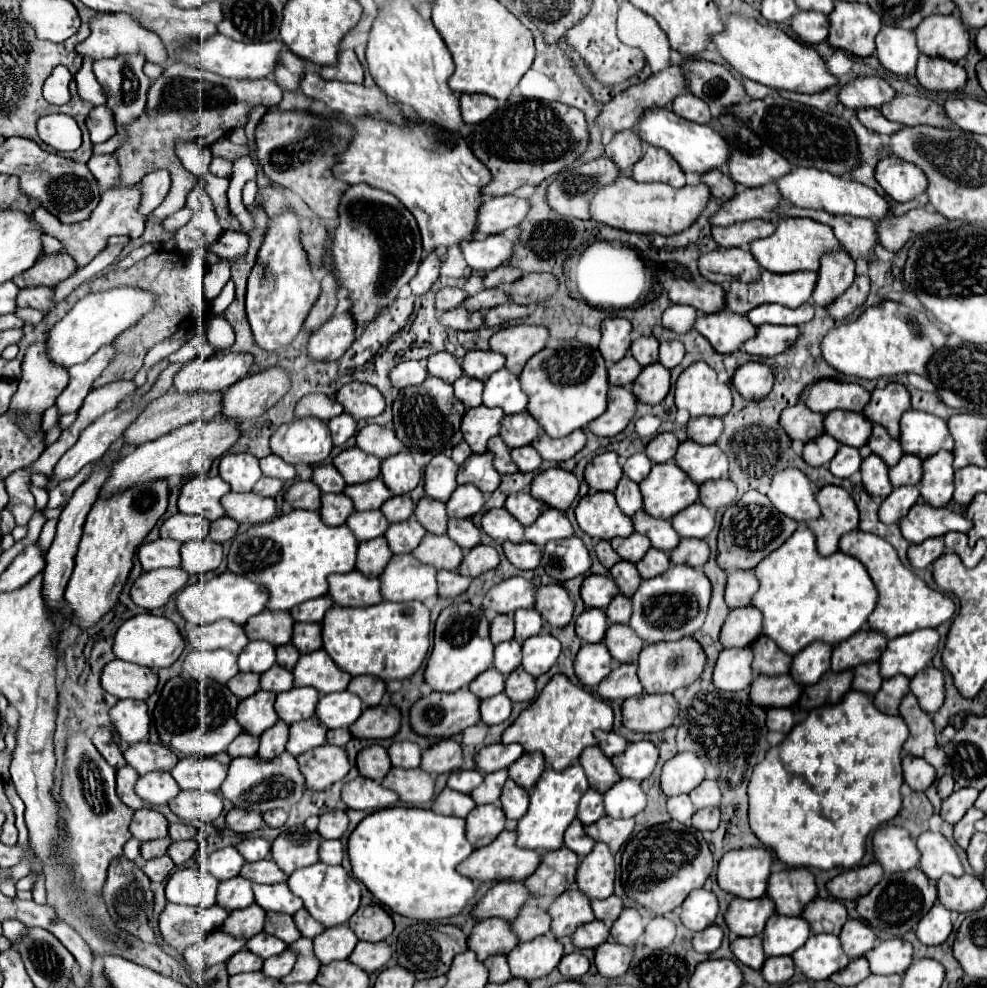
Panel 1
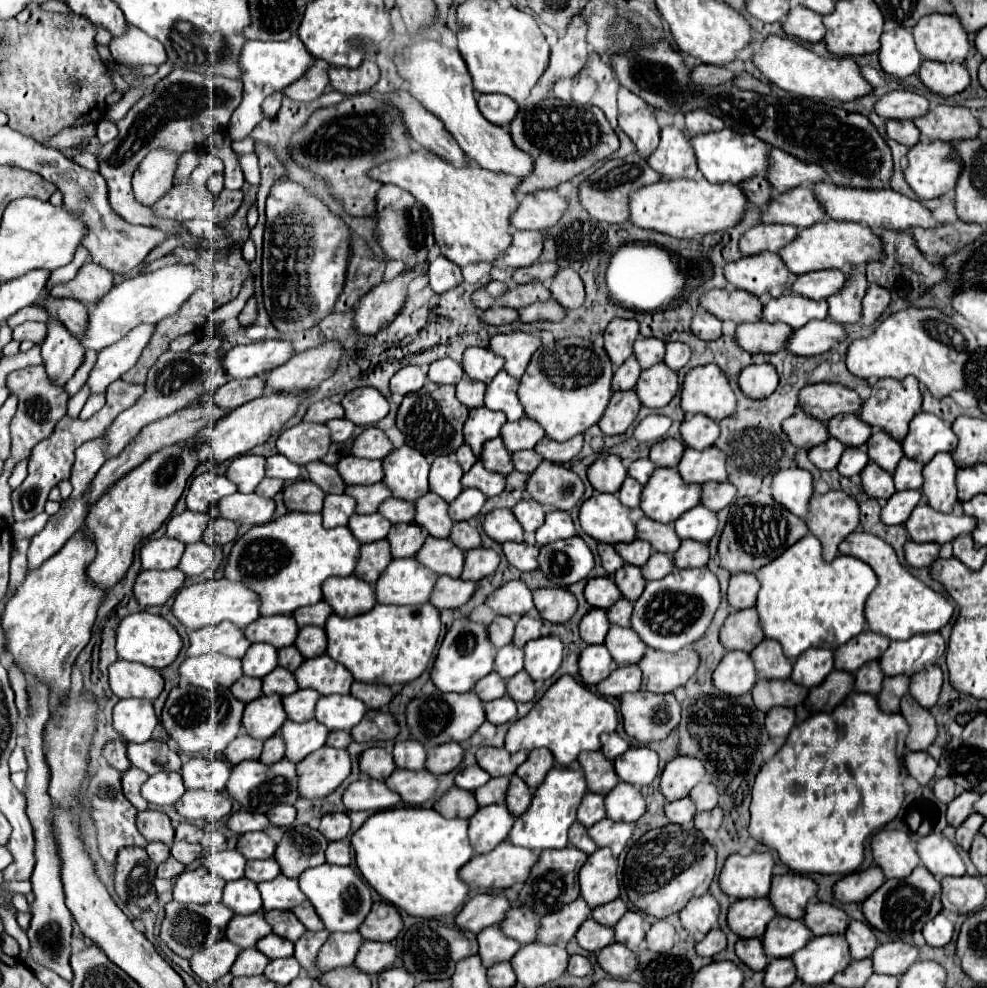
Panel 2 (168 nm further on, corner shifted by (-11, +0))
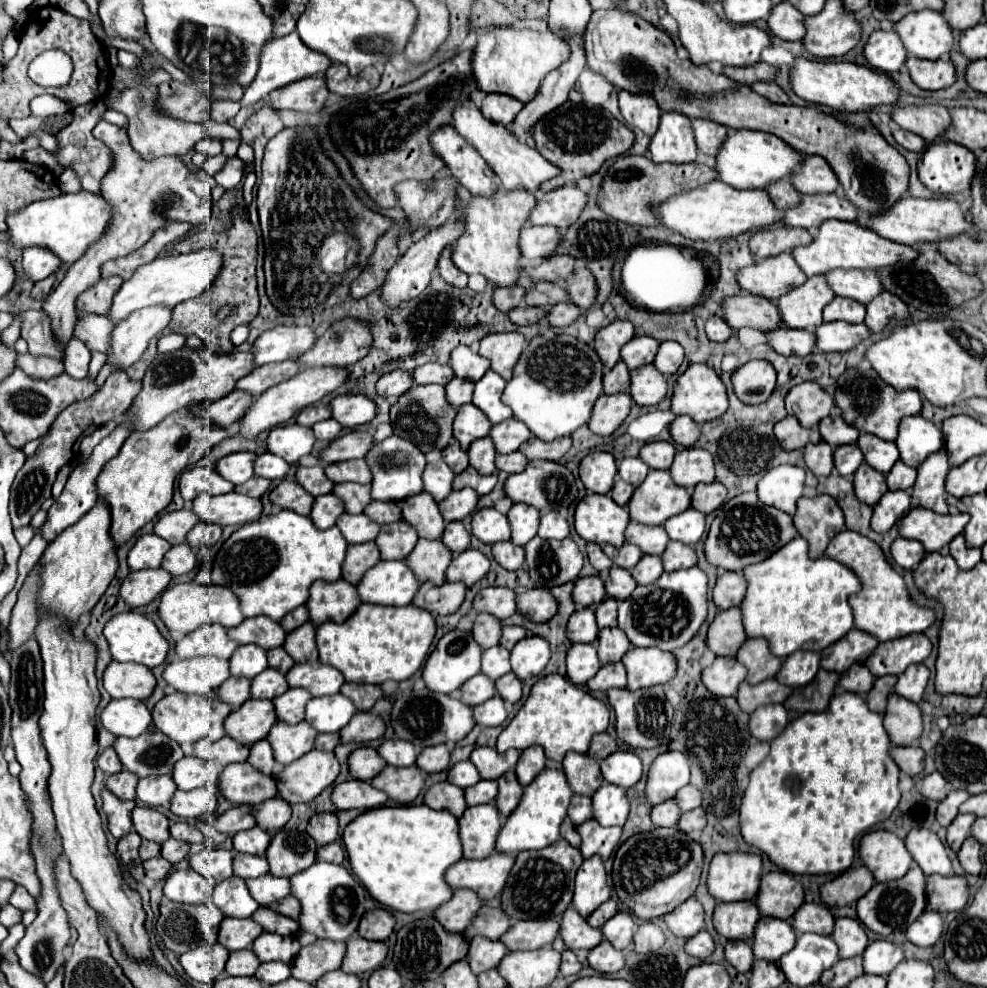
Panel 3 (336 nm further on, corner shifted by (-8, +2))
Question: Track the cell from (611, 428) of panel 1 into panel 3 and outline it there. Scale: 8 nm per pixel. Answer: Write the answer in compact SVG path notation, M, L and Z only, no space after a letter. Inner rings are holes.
M602 394L600 400L596 400L596 408L592 410L592 420L588 422L588 428L598 436L610 436L630 414L630 408L630 394Z

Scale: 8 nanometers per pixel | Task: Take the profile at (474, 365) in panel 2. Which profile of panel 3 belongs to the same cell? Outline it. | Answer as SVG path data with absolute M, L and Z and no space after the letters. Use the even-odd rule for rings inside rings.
M458 346L452 350L450 366L458 378L472 380L472 382L480 380L486 374L486 370L490 368L488 360L484 360L480 354L470 350L468 346Z

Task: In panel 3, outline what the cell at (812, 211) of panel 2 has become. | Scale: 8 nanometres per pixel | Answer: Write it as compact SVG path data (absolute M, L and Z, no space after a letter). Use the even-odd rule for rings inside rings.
M804 194L802 202L796 208L786 210L784 224L806 228L806 230L816 230L828 218L856 222L856 216L860 216L860 210L852 202L848 202L844 196L836 196L836 194L810 196L810 194Z

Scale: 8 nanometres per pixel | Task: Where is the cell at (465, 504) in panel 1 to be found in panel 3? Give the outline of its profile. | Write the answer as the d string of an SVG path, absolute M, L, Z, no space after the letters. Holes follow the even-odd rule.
M464 488L464 490L450 492L438 504L438 508L446 522L454 522L454 520L462 520L468 514L472 514L476 510L476 502L478 502L478 494L472 488Z

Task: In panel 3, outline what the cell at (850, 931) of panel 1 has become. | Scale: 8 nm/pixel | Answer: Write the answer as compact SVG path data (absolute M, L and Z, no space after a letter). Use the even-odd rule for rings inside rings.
M836 918L832 940L838 944L840 958L860 956L868 946L864 928L860 926L858 920L852 920L852 918Z

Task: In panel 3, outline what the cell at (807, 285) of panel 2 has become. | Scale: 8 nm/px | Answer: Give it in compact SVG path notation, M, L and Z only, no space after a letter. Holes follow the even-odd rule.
M832 270L826 274L826 280L838 296L852 298L860 304L868 304L884 292L876 270Z

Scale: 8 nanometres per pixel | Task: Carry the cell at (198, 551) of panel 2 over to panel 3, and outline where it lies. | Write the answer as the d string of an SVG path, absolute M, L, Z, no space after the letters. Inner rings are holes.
M184 542L178 546L172 546L162 560L162 568L168 570L172 576L180 576L190 572L196 566L196 554L194 550Z

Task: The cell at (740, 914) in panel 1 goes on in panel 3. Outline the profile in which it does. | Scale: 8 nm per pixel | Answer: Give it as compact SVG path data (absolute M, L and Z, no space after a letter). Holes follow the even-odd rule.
M752 900L746 902L722 902L714 910L714 928L728 940L750 942L760 912Z

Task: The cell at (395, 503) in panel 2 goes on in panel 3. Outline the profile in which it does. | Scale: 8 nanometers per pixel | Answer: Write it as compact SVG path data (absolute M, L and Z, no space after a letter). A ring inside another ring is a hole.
M370 502L366 508L364 508L364 514L372 520L376 520L378 524L390 524L390 522L396 522L402 518L400 514L400 506L396 502Z

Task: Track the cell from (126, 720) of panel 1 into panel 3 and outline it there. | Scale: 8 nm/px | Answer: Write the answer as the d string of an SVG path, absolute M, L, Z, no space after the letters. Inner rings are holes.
M122 698L110 700L110 704L100 712L102 726L114 736L136 738L148 730L152 716L150 710L140 700Z

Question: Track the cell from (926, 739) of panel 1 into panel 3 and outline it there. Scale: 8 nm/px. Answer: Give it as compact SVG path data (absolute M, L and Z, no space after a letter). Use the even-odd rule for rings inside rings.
M892 692L888 696L888 708L884 714L884 728L894 746L908 746L922 734L922 714L920 708Z

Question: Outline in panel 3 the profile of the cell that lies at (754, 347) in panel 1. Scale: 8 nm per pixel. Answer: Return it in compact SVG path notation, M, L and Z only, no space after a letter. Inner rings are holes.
M828 322L816 328L816 348L822 352L846 352L856 348L872 332L866 324L848 324L848 322Z

